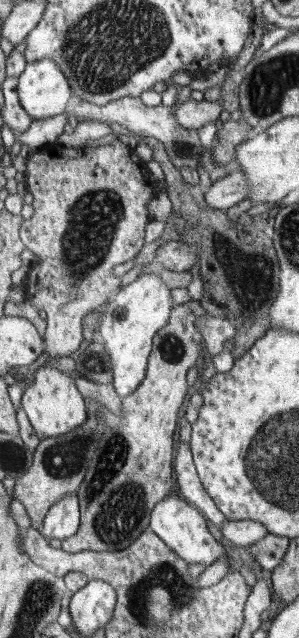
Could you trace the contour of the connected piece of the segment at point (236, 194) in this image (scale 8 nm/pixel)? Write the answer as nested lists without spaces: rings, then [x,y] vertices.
[[[244,174],[227,175],[213,182],[204,194],[204,200],[214,210],[227,210],[237,202],[246,199]]]

